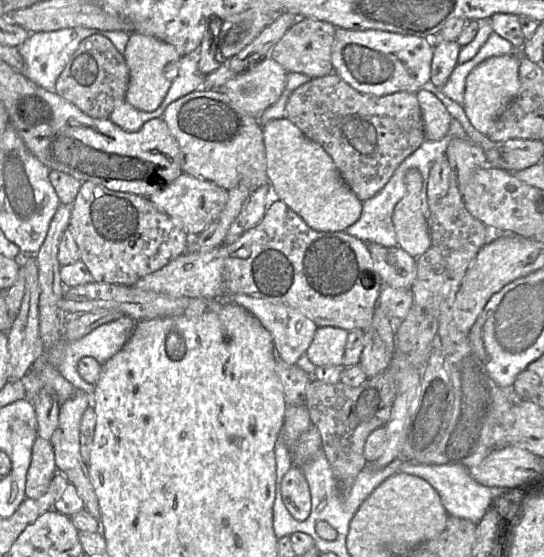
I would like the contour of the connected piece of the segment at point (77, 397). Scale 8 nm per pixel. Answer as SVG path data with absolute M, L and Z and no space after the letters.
M77 391L74 396L60 405L59 423L51 442L55 451L55 462L58 472L65 475L68 481L73 484L86 509L93 517L101 519L100 507L97 495L89 475L87 464L82 458L80 451L80 423L85 410L91 405L92 397L85 392Z

